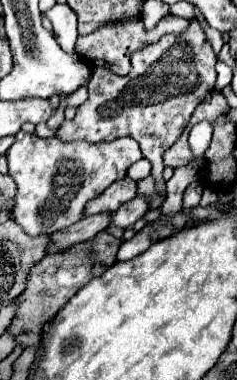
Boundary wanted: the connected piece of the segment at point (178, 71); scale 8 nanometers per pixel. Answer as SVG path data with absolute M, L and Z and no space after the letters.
M195 21L183 35L165 35L157 43L135 51L131 55L131 73L125 77L115 75L107 67L93 67L93 77L89 81L89 97L77 109L75 119L63 121L57 129L57 139L69 141L113 141L117 137L133 137L153 165L151 177L155 179L155 189L165 197L163 181L163 151L169 149L183 129L187 127L195 107L205 99L205 95L215 89L217 57L205 39L201 25Z

